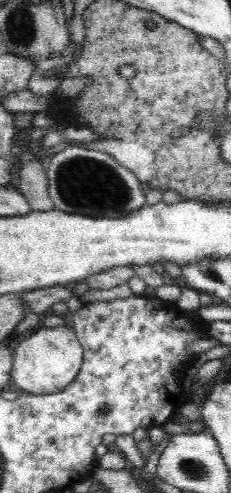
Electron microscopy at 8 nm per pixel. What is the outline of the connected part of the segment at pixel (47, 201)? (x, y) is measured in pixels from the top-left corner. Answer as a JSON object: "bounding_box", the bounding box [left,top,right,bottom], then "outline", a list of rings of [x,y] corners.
{"bounding_box":[16,160,55,211],"outline":[[[34,160],[21,165],[16,187],[28,200],[31,211],[55,209],[48,191],[48,174],[41,161]]]}

